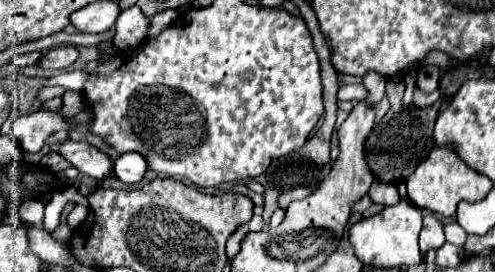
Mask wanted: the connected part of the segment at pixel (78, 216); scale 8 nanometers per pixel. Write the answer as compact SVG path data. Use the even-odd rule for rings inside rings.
M75 204L75 208L67 216L67 224L71 226L71 230L75 230L75 226L85 222L85 218L87 218L87 206L85 204Z

